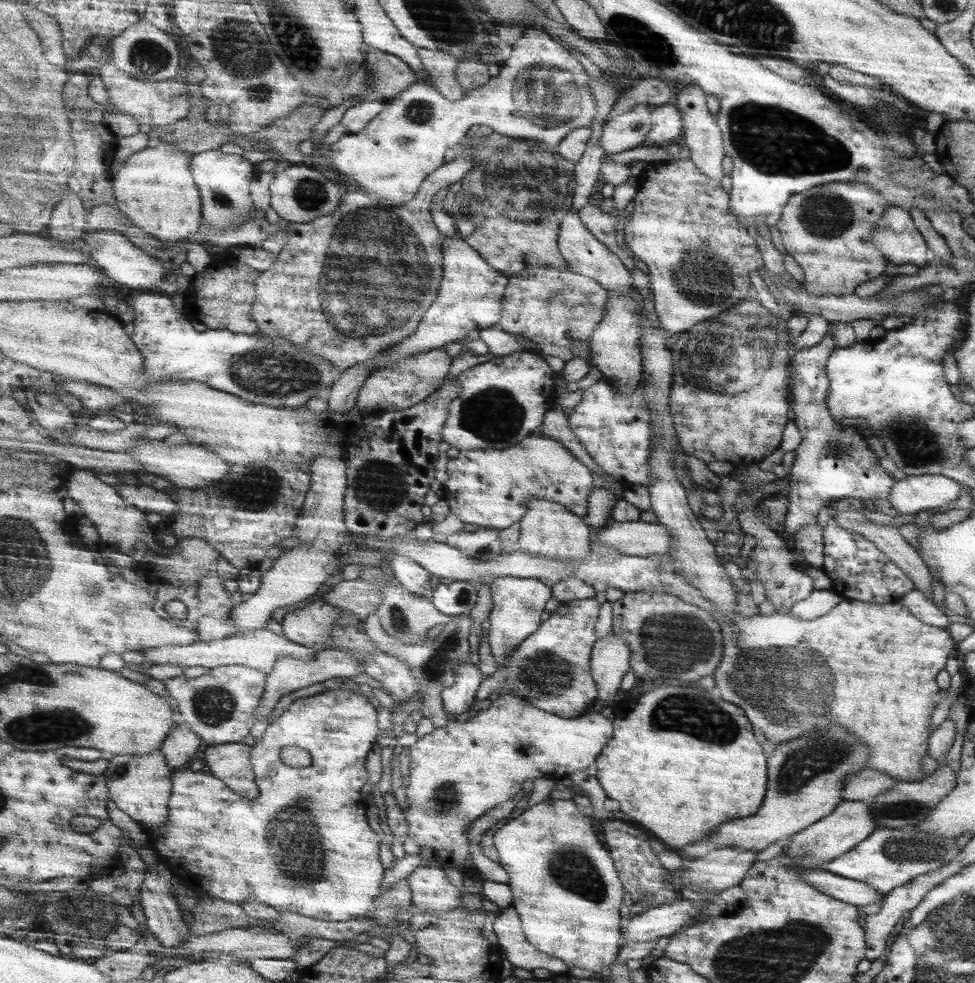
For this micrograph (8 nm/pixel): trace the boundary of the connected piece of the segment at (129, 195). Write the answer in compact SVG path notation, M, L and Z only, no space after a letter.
M161 144L133 154L113 180L117 196L117 208L123 210L133 226L153 234L165 244L183 244L197 236L197 230L205 222L203 218L203 194L193 178L193 156L177 144Z

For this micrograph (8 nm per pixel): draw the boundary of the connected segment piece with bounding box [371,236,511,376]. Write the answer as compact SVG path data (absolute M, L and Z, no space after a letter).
M453 236L447 238L445 244L445 278L443 286L439 292L439 300L431 306L427 316L423 318L423 324L419 330L397 344L395 348L389 348L383 352L379 358L371 362L371 376L375 372L381 372L385 368L401 366L407 360L415 360L417 356L423 356L427 352L445 348L447 344L453 342L467 342L467 334L473 330L491 330L499 328L503 322L503 312L505 312L505 296L507 288L511 284L511 278L493 268L483 254L479 254L465 238Z

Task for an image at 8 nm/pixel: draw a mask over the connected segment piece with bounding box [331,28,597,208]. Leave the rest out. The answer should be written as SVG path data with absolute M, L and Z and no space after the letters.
M527 28L523 38L513 44L513 54L507 62L503 62L501 74L491 78L483 88L471 90L465 100L449 102L439 88L429 82L413 84L405 94L387 102L387 108L359 134L347 134L339 142L331 146L331 160L339 174L351 176L359 182L361 188L375 200L389 206L403 206L415 200L415 196L427 184L427 178L433 172L439 172L445 166L445 156L451 148L463 144L467 134L475 126L491 126L495 132L521 138L521 140L539 140L551 148L559 148L559 144L579 128L591 128L597 118L597 100L591 90L591 82L581 62L551 34L541 28Z

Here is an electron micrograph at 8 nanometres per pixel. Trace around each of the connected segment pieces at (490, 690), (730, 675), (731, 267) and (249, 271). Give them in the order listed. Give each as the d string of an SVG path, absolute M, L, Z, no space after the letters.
M595 598L561 604L551 618L543 622L543 626L511 654L509 664L499 666L493 676L485 678L477 700L487 700L491 694L503 692L563 718L577 720L589 714L589 710L601 700L599 682L595 680L591 668L593 648L599 640L595 630L599 622L599 610L601 602Z
M667 560L667 572L663 572L663 578L667 578L667 588L673 588L677 598L711 612L721 624L723 660L713 674L715 692L725 702L743 708L755 734L765 736L777 746L785 744L785 740L791 742L811 736L811 732L823 730L827 724L835 724L847 730L847 734L853 734L859 744L867 748L869 756L865 768L883 772L895 782L911 784L925 778L921 760L929 756L929 722L941 692L935 684L935 676L945 668L957 642L947 634L947 630L923 624L899 602L863 604L841 600L827 614L813 620L799 620L793 614L781 612L773 612L769 616L741 616L735 612L733 616L727 616L727 612L721 612L715 602L703 598L703 590L693 588L681 574L677 574L677 564L673 560Z
M693 160L649 164L647 174L637 180L635 210L631 212L633 218L623 226L623 234L633 250L631 254L649 270L661 328L669 332L669 336L677 332L683 334L747 300L751 288L749 274L763 266L763 258L757 240L753 240L743 224L731 214L729 192L723 190L721 182L707 178Z
M237 260L237 264L213 268L209 266L205 272L195 274L189 282L189 288L183 292L185 296L185 314L193 320L205 324L209 330L229 330L235 334L247 334L257 336L261 334L261 328L255 322L253 310L257 300L257 278L261 276L261 270L251 268L249 264L243 264Z

